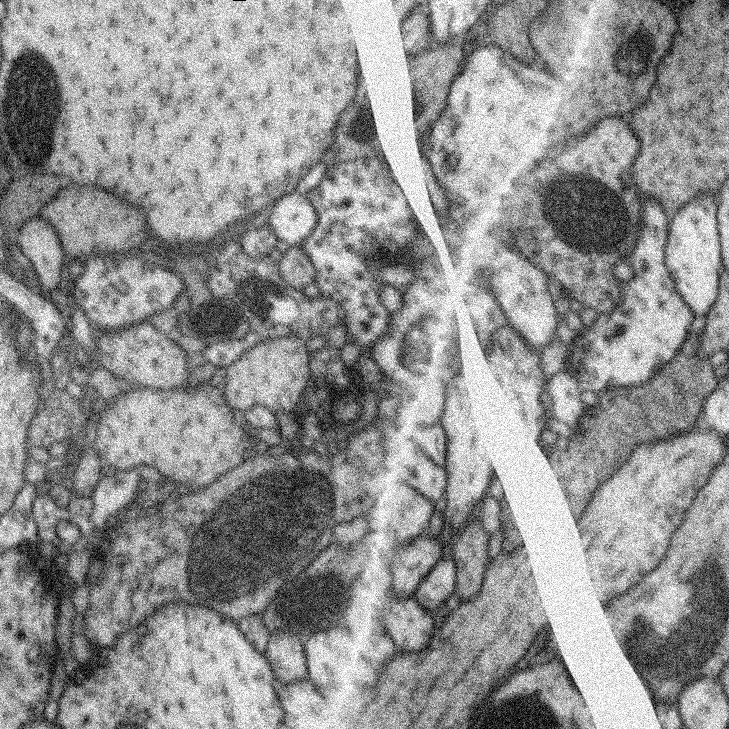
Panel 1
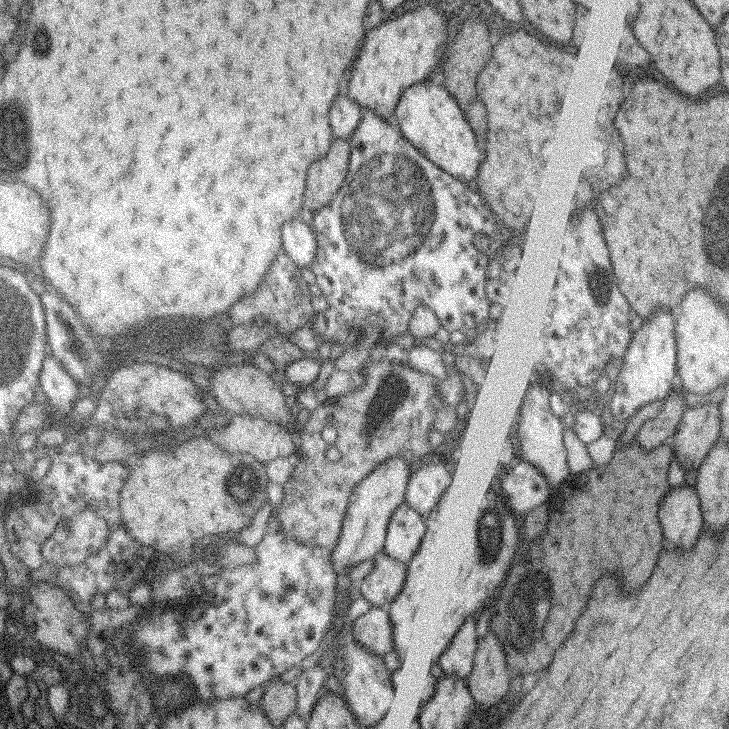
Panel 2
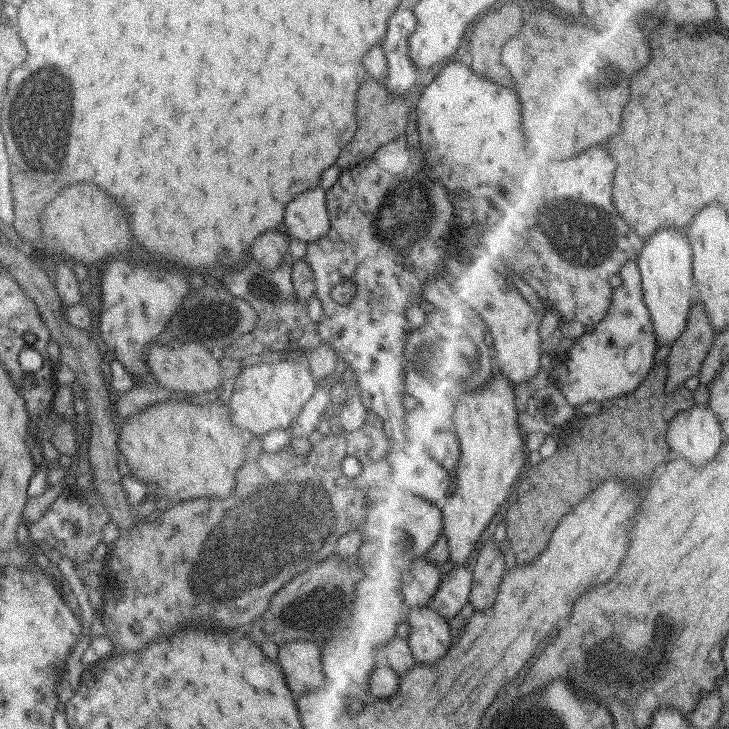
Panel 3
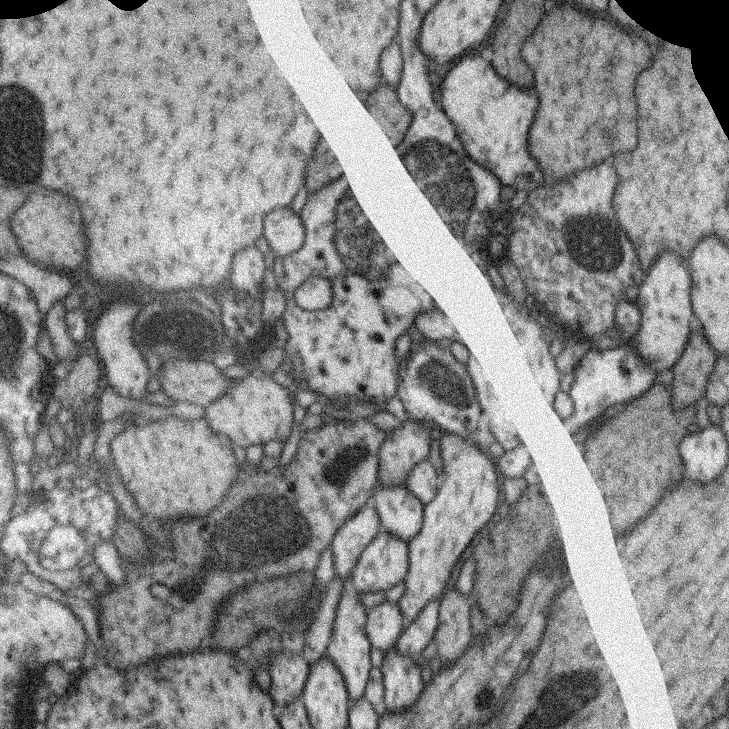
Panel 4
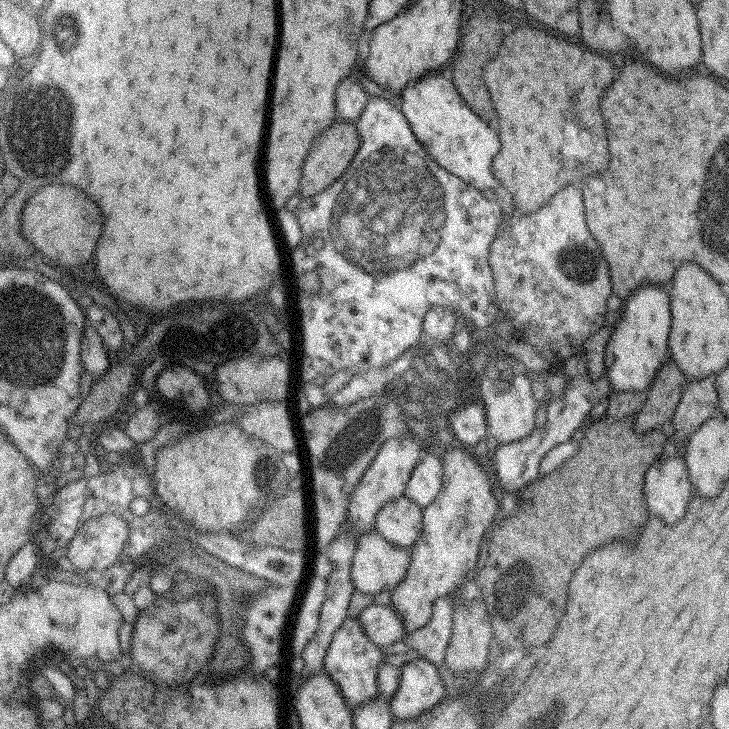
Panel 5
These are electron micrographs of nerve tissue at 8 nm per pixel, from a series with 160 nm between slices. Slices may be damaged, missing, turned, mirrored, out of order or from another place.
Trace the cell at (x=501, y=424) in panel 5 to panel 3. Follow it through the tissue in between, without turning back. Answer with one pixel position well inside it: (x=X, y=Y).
(x=517, y=347)

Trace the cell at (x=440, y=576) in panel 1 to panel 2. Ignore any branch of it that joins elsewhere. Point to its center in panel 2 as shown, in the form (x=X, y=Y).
(x=459, y=659)

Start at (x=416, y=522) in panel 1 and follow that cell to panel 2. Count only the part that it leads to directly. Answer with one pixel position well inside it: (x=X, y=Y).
(x=388, y=577)

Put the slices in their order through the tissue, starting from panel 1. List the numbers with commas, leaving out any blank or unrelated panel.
1, 3, 4, 5, 2

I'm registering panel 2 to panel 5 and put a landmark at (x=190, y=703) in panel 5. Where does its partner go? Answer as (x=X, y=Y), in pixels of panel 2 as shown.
(x=163, y=699)

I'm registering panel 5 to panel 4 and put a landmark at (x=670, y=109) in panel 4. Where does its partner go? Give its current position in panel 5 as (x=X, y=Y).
(x=645, y=118)

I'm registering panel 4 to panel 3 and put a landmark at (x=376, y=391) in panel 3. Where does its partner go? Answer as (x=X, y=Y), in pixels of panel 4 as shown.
(x=360, y=391)

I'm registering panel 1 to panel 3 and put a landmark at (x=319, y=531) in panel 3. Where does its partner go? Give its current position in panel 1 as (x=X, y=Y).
(x=310, y=534)

